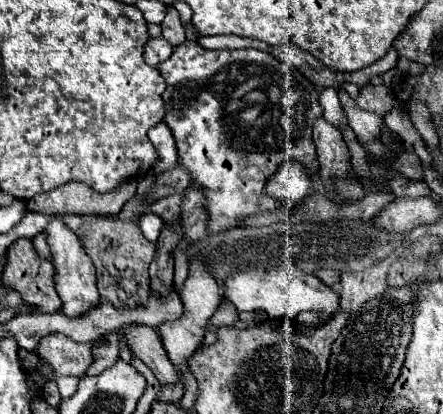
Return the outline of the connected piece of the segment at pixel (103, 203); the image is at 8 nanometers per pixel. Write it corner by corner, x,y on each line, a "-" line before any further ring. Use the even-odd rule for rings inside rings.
136,180
122,184
118,192
108,192
106,196
86,188
86,184
62,184
52,192
38,194
30,200
30,210
48,216
64,214
96,214
96,216
114,216
122,210
124,202
136,194

